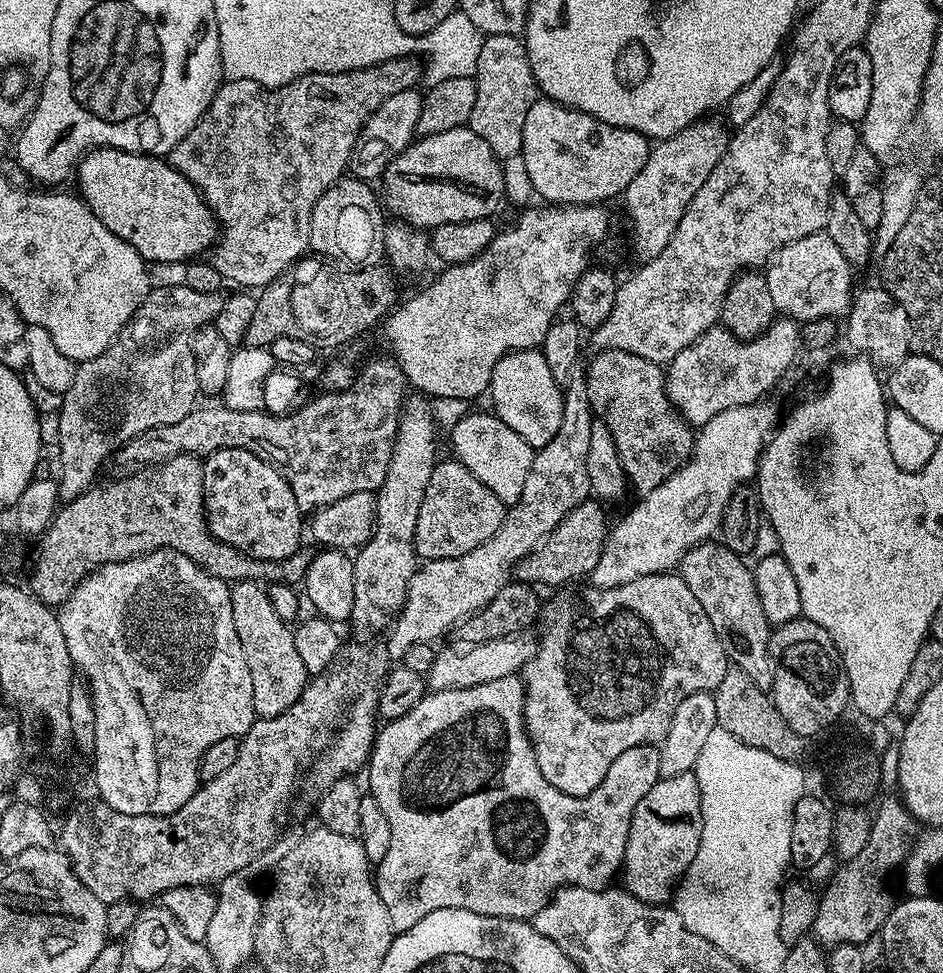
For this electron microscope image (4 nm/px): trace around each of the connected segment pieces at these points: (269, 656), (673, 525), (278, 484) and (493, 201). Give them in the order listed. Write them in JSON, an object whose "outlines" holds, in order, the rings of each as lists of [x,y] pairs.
{"outlines":[[[[238,580],[231,585],[232,609],[234,610],[234,630],[242,642],[242,654],[246,654],[246,666],[253,679],[254,710],[259,719],[277,717],[284,713],[298,700],[310,677],[302,663],[302,658],[294,646],[292,628],[275,613],[268,597],[265,585],[254,580]]],[[[765,398],[757,400],[755,404],[722,410],[722,414],[714,414],[710,422],[699,425],[694,436],[692,459],[685,462],[674,474],[670,474],[670,478],[666,478],[662,486],[643,493],[639,497],[640,501],[616,525],[611,525],[604,543],[604,552],[590,573],[591,583],[595,587],[613,588],[655,572],[672,572],[688,549],[717,535],[730,498],[741,486],[747,485],[755,477],[760,453],[778,427],[776,408],[770,401],[771,399]]],[[[227,448],[226,450],[214,451],[203,461],[203,500],[204,500],[204,516],[207,518],[208,531],[216,540],[238,550],[244,556],[248,556],[254,560],[260,561],[279,561],[286,560],[290,554],[297,551],[301,547],[302,541],[302,518],[304,511],[298,506],[294,492],[286,482],[284,476],[276,466],[263,457],[255,455],[252,451],[242,450],[241,448]]],[[[467,126],[413,139],[408,148],[402,150],[402,154],[394,157],[384,169],[383,184],[382,200],[387,211],[392,211],[397,221],[421,230],[431,230],[450,222],[489,219],[493,215],[491,212],[506,200],[500,157],[494,154],[494,150],[490,150],[490,142],[486,142],[486,138],[478,138],[478,134],[474,134],[474,130]]]]}

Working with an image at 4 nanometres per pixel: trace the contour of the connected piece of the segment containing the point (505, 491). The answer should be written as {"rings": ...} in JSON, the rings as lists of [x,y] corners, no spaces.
{"rings":[[[469,411],[450,428],[455,459],[460,461],[486,490],[490,490],[506,506],[522,498],[522,486],[526,486],[526,474],[530,474],[534,450],[506,422],[502,422],[491,411]]]}

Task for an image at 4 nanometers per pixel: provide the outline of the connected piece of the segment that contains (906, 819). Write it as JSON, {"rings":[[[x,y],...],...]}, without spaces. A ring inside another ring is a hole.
{"rings":[[[888,796],[874,808],[872,829],[866,847],[849,860],[843,861],[832,876],[825,892],[819,893],[818,914],[811,930],[813,939],[825,946],[858,944],[879,933],[894,903],[892,892],[884,879],[903,865],[918,835],[918,822],[910,814],[903,799]]]}

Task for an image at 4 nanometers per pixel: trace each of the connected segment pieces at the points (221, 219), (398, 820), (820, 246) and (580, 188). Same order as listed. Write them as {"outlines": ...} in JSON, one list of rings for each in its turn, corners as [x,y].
{"outlines":[[[[407,59],[388,60],[385,64],[377,64],[375,68],[359,68],[353,72],[312,72],[309,76],[301,76],[299,80],[292,80],[280,88],[263,88],[258,82],[249,80],[225,79],[221,83],[206,114],[202,114],[202,118],[194,126],[194,130],[190,130],[190,134],[186,134],[186,138],[182,138],[182,142],[178,142],[178,146],[170,153],[170,163],[185,178],[191,180],[192,185],[200,191],[200,195],[204,197],[204,203],[214,213],[219,227],[222,229],[222,235],[211,253],[210,262],[218,270],[218,274],[222,274],[225,282],[229,285],[238,284],[234,286],[239,286],[244,290],[263,290],[276,281],[279,276],[285,275],[296,261],[309,251],[308,239],[310,238],[310,222],[314,214],[314,206],[318,202],[318,198],[322,198],[322,194],[326,190],[330,190],[330,186],[345,175],[352,159],[352,148],[356,145],[356,139],[362,126],[372,117],[374,110],[378,110],[378,106],[382,106],[382,102],[386,102],[386,98],[390,98],[390,94],[398,94],[407,88],[417,87],[416,79],[422,76],[421,65],[419,68],[414,61]]],[[[519,675],[506,678],[494,678],[492,682],[482,682],[469,688],[447,688],[441,692],[429,691],[402,718],[387,721],[377,731],[376,741],[372,743],[372,755],[368,758],[367,791],[382,806],[382,814],[390,821],[390,850],[386,858],[375,865],[374,879],[376,889],[390,914],[390,926],[393,933],[399,934],[410,930],[410,926],[418,926],[426,914],[434,914],[434,910],[461,908],[474,914],[493,916],[494,918],[510,918],[511,920],[531,921],[532,917],[552,901],[555,892],[562,888],[607,888],[617,879],[621,871],[626,842],[630,834],[630,818],[634,818],[634,810],[642,798],[662,777],[660,775],[660,749],[655,744],[634,746],[634,750],[626,750],[626,754],[618,754],[602,782],[589,796],[571,796],[562,794],[546,778],[542,778],[542,770],[538,770],[538,758],[534,758],[532,739],[524,729],[524,682]]],[[[825,231],[790,242],[772,257],[766,268],[770,294],[781,317],[797,322],[847,317],[852,306],[854,268]]],[[[537,98],[530,106],[530,110],[526,114],[526,126],[522,126],[522,146],[520,147],[520,154],[524,156],[526,162],[526,171],[530,176],[533,193],[537,197],[539,195],[541,201],[547,202],[552,206],[571,206],[573,204],[600,204],[601,202],[608,202],[604,200],[612,200],[623,197],[624,191],[630,186],[630,182],[634,182],[634,178],[638,178],[638,170],[642,170],[642,166],[646,166],[648,161],[648,154],[650,151],[649,137],[643,136],[641,132],[635,132],[632,128],[615,128],[606,122],[602,122],[598,118],[594,118],[585,112],[579,112],[577,108],[566,108],[559,104],[556,100],[547,98]]]]}

